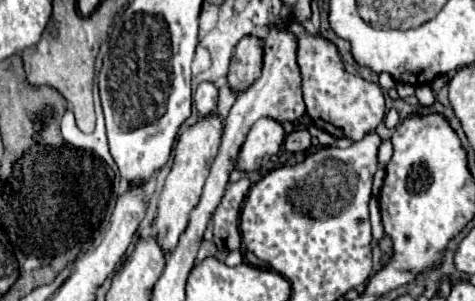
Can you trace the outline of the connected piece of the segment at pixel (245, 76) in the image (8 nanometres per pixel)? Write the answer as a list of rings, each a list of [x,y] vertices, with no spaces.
[[[244,36],[230,60],[230,70],[228,70],[228,86],[232,92],[238,90],[248,90],[254,80],[258,80],[262,70],[262,48],[260,40],[256,36]]]

